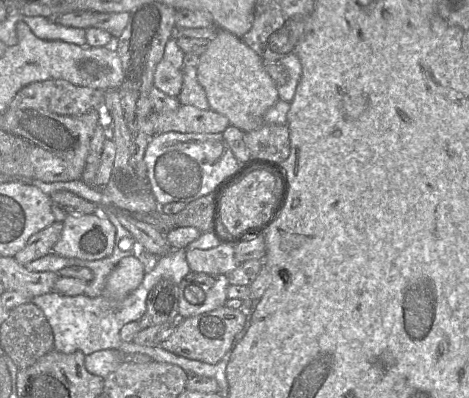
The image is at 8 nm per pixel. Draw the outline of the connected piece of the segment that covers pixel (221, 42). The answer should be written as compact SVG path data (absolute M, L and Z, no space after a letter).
M219 30L214 39L211 40L207 50L200 55L197 68L197 78L203 87L210 109L225 116L230 125L240 130L251 132L264 124L264 116L267 111L279 100L278 88L271 76L264 68L263 59L240 37L227 31Z

